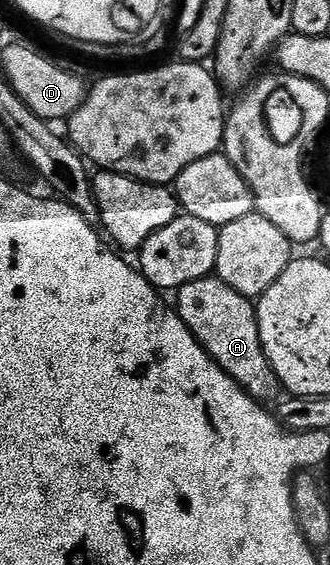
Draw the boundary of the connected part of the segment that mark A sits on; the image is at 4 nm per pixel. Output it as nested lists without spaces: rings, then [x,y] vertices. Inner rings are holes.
[[[210,274],[197,281],[189,281],[189,285],[181,285],[174,292],[173,307],[179,312],[181,321],[185,321],[189,333],[197,337],[205,353],[209,353],[211,360],[225,369],[225,373],[229,373],[237,385],[241,385],[245,394],[264,405],[274,404],[280,398],[281,384],[269,357],[263,351],[259,313],[253,300]]]

